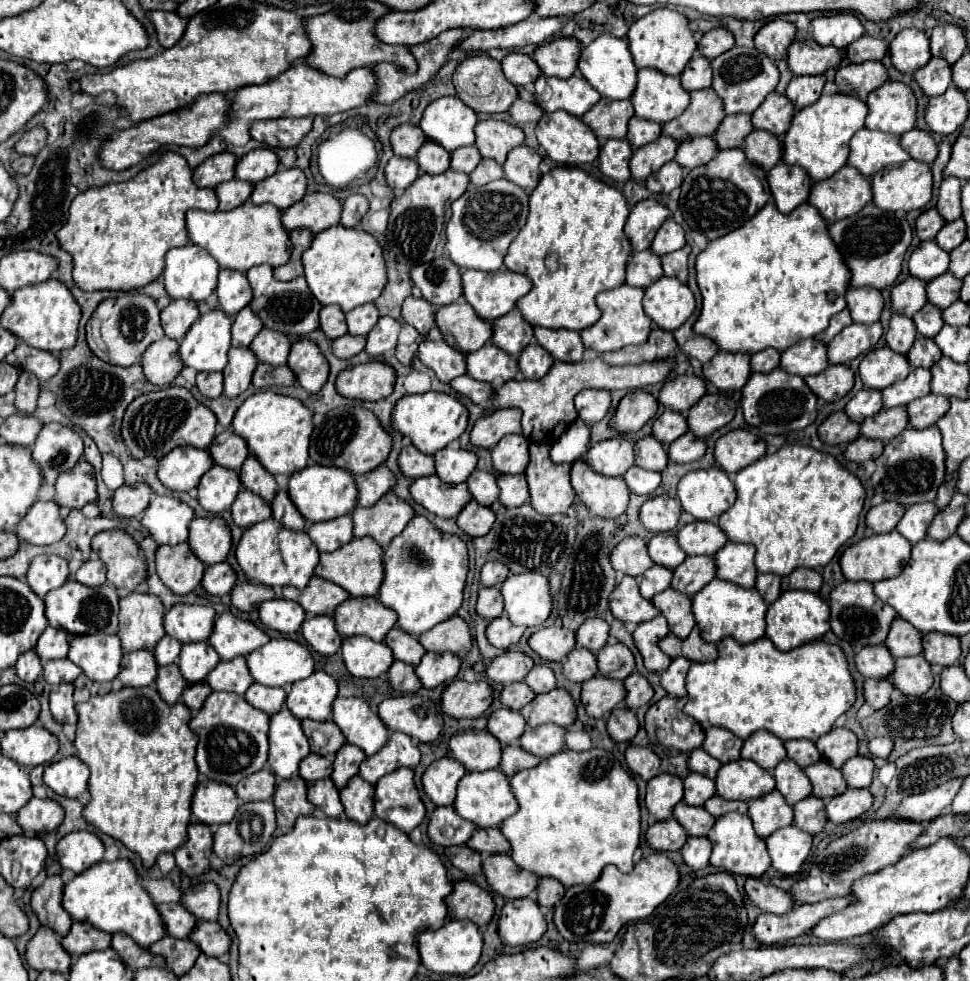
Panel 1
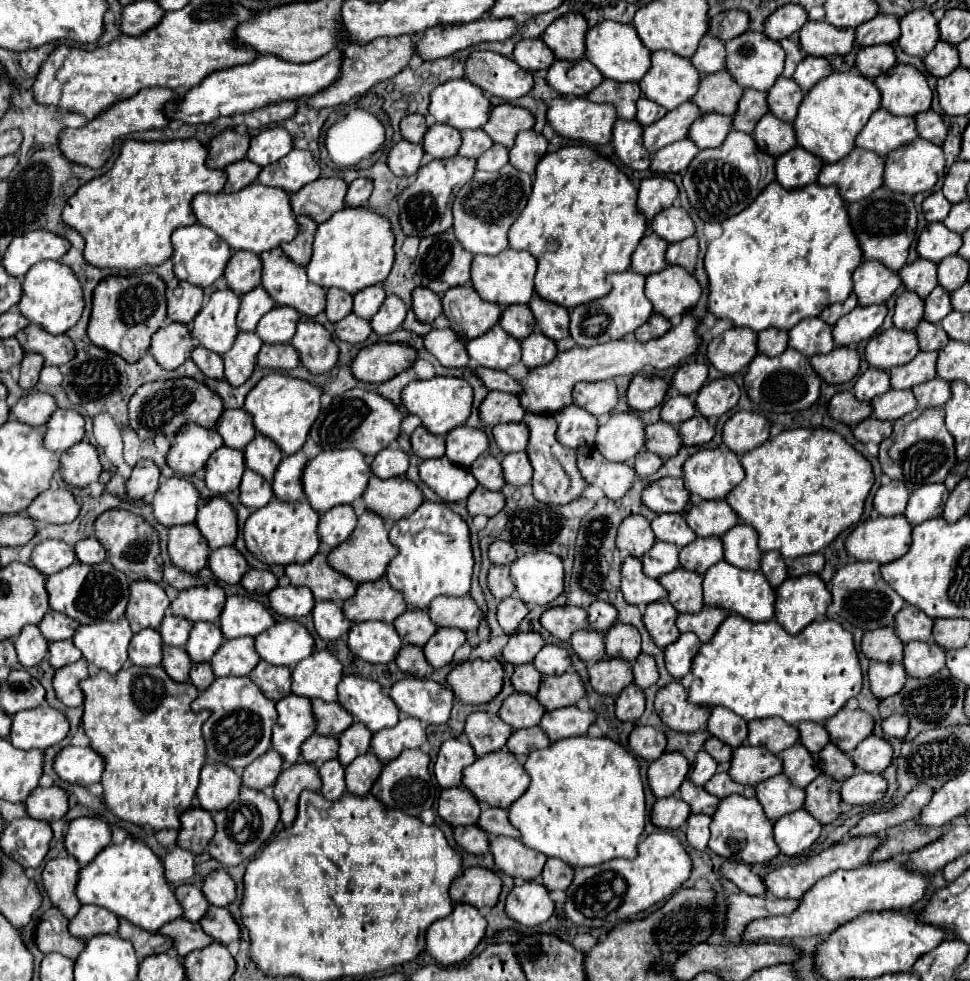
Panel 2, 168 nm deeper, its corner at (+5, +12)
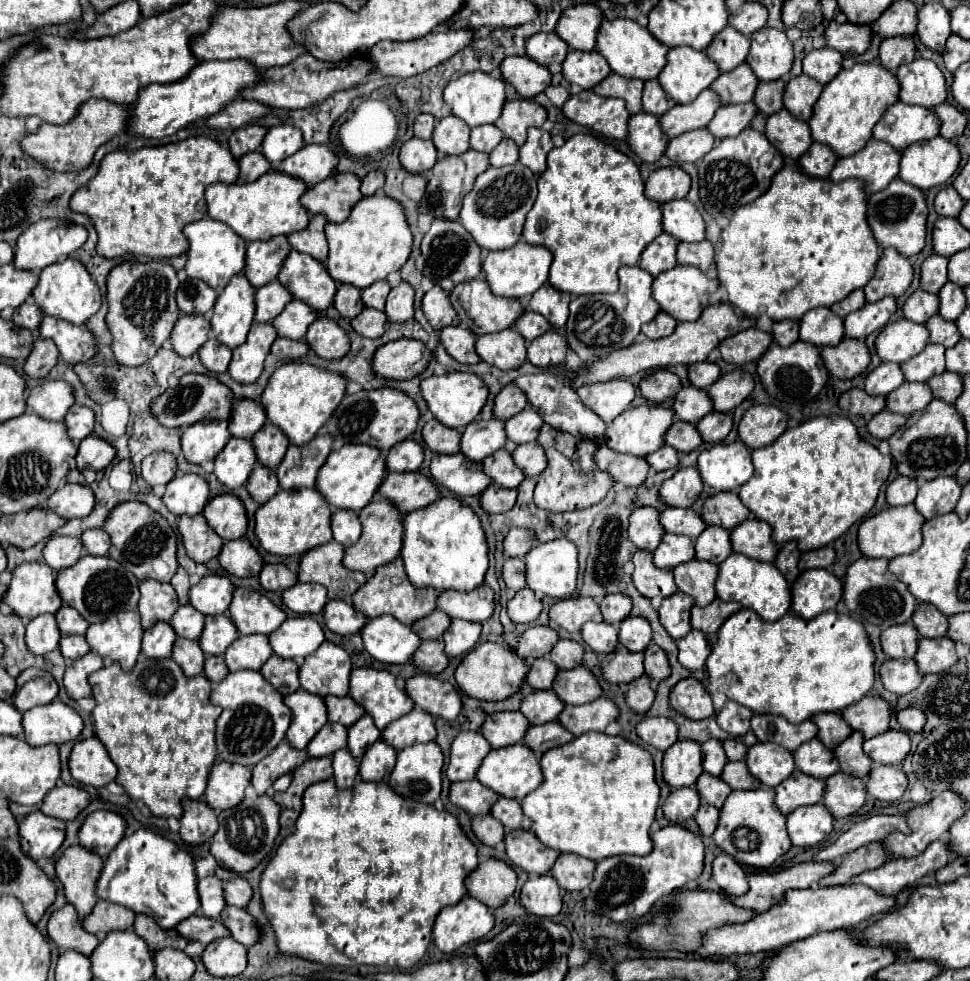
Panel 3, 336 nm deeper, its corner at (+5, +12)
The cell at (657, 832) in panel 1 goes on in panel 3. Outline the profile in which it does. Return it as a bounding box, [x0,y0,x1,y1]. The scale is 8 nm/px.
[662,786,700,824]

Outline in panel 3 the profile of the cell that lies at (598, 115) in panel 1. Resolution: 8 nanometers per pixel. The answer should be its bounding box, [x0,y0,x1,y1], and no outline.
[594,74,644,114]

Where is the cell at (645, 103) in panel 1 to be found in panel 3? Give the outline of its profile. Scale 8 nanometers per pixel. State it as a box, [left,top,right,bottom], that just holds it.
[658,46,720,104]

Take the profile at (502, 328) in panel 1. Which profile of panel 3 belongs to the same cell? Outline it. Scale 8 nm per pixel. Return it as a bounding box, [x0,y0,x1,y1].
[514,310,552,342]

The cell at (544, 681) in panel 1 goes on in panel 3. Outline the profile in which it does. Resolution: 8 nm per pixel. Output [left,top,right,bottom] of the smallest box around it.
[548,640,584,670]

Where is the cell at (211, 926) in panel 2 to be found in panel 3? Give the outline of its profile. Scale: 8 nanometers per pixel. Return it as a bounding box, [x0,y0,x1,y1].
[220,906,258,948]

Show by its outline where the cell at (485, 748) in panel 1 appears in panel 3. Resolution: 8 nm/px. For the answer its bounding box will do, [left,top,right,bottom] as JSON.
[480,712,530,748]

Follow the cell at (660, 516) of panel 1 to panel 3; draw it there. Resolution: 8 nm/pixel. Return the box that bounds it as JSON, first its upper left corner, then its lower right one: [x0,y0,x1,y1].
[660,468,704,508]

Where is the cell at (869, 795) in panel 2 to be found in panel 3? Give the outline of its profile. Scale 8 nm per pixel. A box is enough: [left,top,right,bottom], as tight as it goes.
[866,764,908,802]

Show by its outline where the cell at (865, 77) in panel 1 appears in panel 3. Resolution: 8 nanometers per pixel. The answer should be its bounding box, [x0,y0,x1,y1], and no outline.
[880,36,916,72]

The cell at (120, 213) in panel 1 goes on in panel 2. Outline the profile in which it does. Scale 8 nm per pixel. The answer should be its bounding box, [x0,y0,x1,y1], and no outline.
[62,140,226,270]

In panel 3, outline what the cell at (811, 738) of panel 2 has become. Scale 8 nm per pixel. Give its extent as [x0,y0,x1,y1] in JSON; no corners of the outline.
[812,712,854,748]

